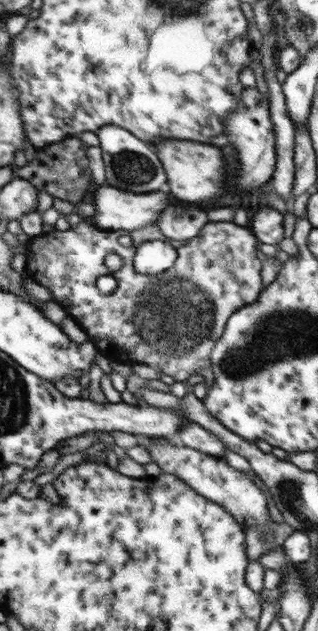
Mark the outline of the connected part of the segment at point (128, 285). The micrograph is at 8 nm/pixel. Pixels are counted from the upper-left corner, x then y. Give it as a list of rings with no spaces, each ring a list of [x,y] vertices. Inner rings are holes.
[[[83,220],[78,225],[74,226],[74,228],[71,228],[71,231],[57,230],[55,233],[47,233],[41,237],[32,238],[29,243],[27,253],[28,260],[25,271],[27,272],[27,277],[37,282],[38,284],[49,288],[49,290],[53,292],[56,301],[61,303],[67,312],[69,312],[69,315],[73,316],[73,318],[79,322],[79,324],[91,337],[91,341],[95,342],[95,344],[98,346],[100,352],[104,356],[107,356],[111,361],[131,366],[136,364],[149,365],[153,369],[156,369],[158,372],[164,372],[168,375],[171,375],[176,381],[183,382],[189,380],[193,374],[198,374],[196,371],[199,367],[203,369],[212,367],[213,352],[215,352],[215,348],[217,348],[217,345],[219,342],[221,342],[221,335],[223,335],[223,331],[225,330],[225,325],[227,324],[228,320],[233,314],[235,314],[235,312],[239,311],[241,307],[255,303],[257,301],[257,296],[260,296],[261,262],[259,262],[256,253],[257,240],[255,240],[255,236],[253,236],[253,234],[251,234],[247,228],[234,224],[232,221],[211,221],[207,228],[202,231],[201,236],[191,242],[185,242],[174,239],[169,241],[169,238],[164,234],[162,228],[159,228],[157,225],[152,225],[134,232],[112,231],[109,229],[99,228],[97,225],[91,226],[91,224],[87,224],[87,222]],[[125,235],[129,235],[131,236],[131,239],[133,239],[132,246],[123,246],[123,244],[121,244],[121,238],[123,238]],[[153,240],[171,242],[171,244],[178,249],[180,258],[178,259],[177,265],[174,268],[167,270],[167,272],[163,272],[164,274],[143,275],[141,272],[139,272],[139,270],[137,270],[135,265],[135,258],[137,257],[138,249],[143,246],[145,242],[152,242]],[[109,254],[120,255],[124,259],[125,263],[123,268],[120,268],[117,271],[109,270],[109,268],[105,266],[105,260],[107,260],[107,256],[109,256]],[[101,276],[112,276],[118,281],[118,289],[113,294],[105,295],[103,292],[101,292],[101,290],[99,290],[99,286],[97,286],[97,280],[99,280]]]

